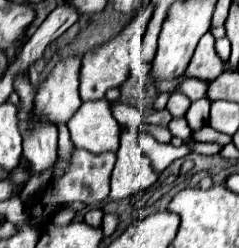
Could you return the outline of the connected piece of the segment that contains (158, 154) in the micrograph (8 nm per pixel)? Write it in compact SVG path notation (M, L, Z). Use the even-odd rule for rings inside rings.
M144 132L139 140L140 146L144 154L151 160L152 167L156 171L162 171L166 169L174 159L178 157L184 157L186 153L190 153L190 149L186 145L180 145L180 147L174 147L170 143L160 143L156 139Z

